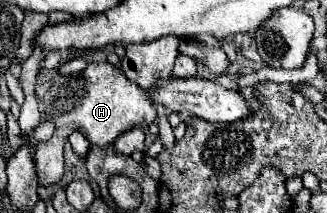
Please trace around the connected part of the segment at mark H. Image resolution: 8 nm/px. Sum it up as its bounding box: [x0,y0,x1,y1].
[35,61,157,185]

